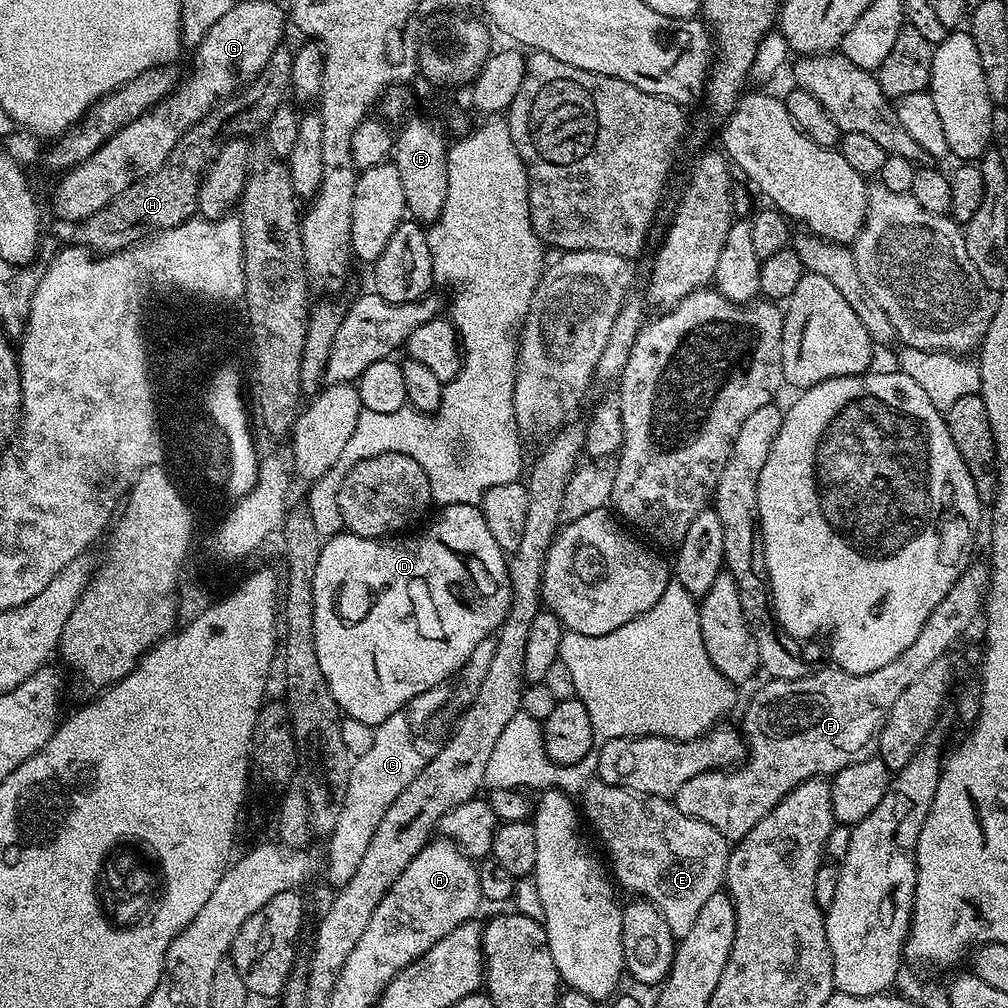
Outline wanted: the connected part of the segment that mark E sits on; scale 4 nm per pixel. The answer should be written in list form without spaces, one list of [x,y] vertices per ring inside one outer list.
[[[593,778],[584,788],[582,799],[583,815],[604,843],[603,855],[606,860],[608,855],[615,883],[633,892],[633,897],[649,900],[666,918],[673,936],[685,936],[698,919],[706,898],[721,891],[729,841],[714,826],[682,814],[671,799],[662,796],[646,796]]]

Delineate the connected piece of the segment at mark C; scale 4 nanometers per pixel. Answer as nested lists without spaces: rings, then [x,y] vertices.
[[[447,687],[431,688],[418,694],[413,700],[399,708],[390,718],[375,725],[373,741],[370,750],[361,757],[353,759],[348,769],[348,785],[345,798],[341,801],[341,812],[338,814],[337,825],[331,836],[327,837],[328,844],[328,880],[333,889],[338,890],[350,878],[354,878],[362,857],[366,855],[366,846],[370,846],[370,838],[374,838],[374,830],[378,822],[382,822],[382,814],[418,778],[424,768],[426,755],[420,747],[424,740],[420,735],[424,727],[432,720],[432,715],[439,708],[448,704]]]

